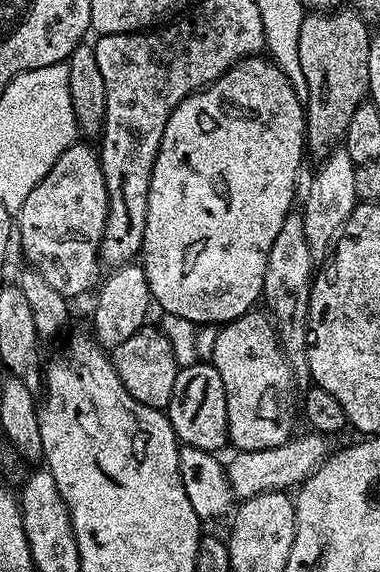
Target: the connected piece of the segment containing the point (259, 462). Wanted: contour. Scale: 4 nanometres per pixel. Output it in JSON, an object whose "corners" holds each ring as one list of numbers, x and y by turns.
{"corners":[[307,432,299,438,299,436,293,436,288,441,283,442,278,448,262,448,261,450,242,450,233,453,232,463,227,463,226,469,228,471,228,483,232,489,233,495,237,499,243,500,246,498,253,498,258,496,262,492,270,492,271,490,287,491,288,486,291,488,299,487,300,483,309,478,316,469,321,466,324,459,328,457,330,453,330,447,328,447,329,439,325,435,317,434,315,432]]}

